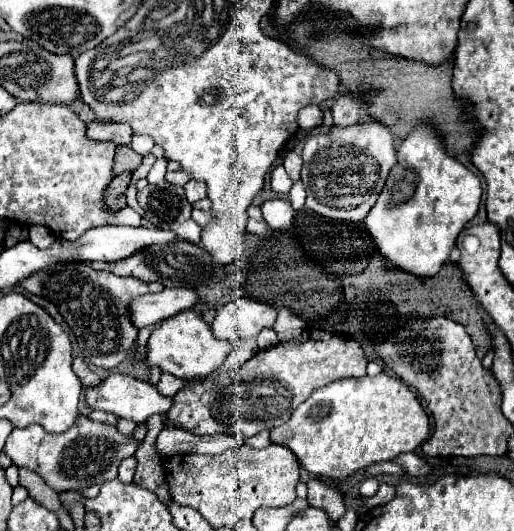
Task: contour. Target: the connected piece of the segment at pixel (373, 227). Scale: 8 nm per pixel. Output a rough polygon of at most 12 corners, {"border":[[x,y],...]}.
{"border":[[416,124],[364,218],[396,268],[434,276],[480,180]]}

